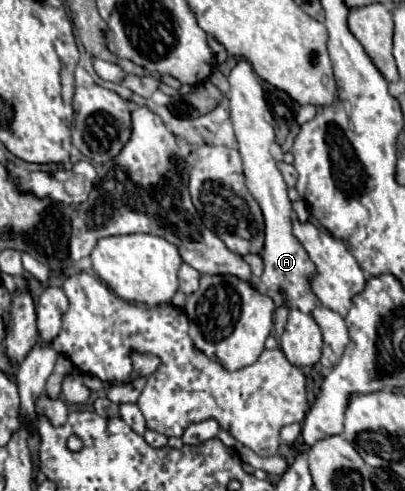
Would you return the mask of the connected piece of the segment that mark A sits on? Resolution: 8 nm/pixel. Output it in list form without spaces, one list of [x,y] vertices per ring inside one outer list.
[[[239,61],[231,73],[229,73],[229,109],[231,109],[231,121],[239,143],[239,153],[243,159],[243,171],[245,171],[245,185],[255,197],[255,201],[261,205],[263,217],[265,217],[265,245],[263,245],[263,263],[265,271],[261,275],[261,285],[273,291],[273,285],[277,283],[281,293],[285,293],[287,305],[297,307],[303,313],[311,313],[317,307],[317,297],[311,291],[311,281],[317,275],[315,265],[311,263],[307,251],[293,235],[291,225],[291,201],[287,197],[287,185],[283,181],[283,175],[279,173],[275,159],[271,157],[271,145],[275,141],[273,127],[263,119],[263,113],[267,109],[265,95],[259,83],[257,73],[251,69],[247,61]]]

